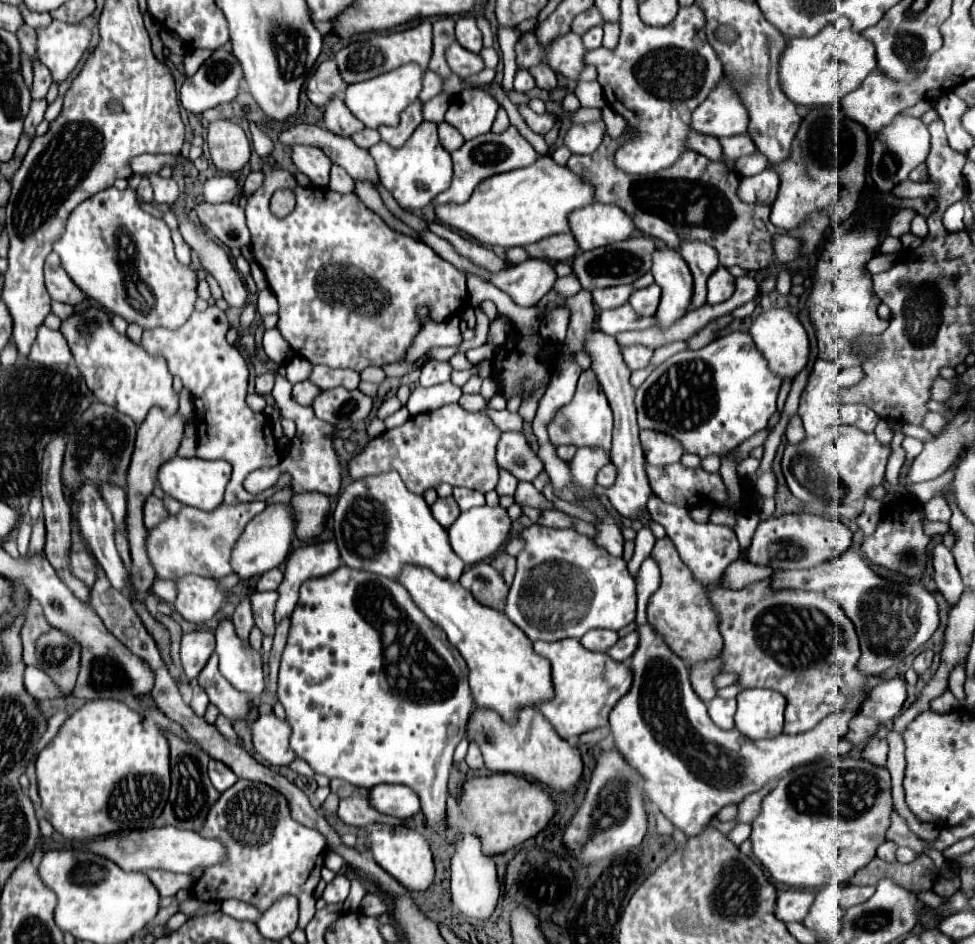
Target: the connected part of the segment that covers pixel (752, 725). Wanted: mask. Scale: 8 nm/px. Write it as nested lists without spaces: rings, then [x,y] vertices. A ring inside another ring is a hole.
[[[743,690],[737,694],[735,728],[747,738],[775,738],[783,732],[785,698],[775,690]]]

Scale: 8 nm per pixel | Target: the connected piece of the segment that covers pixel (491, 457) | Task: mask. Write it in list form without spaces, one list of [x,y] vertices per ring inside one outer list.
[[[447,404],[439,410],[413,416],[403,426],[369,440],[349,460],[347,468],[353,480],[397,470],[413,494],[423,494],[427,488],[437,488],[443,482],[489,492],[495,490],[499,480],[499,466],[495,462],[499,436],[499,428],[483,412],[471,414],[459,404]]]

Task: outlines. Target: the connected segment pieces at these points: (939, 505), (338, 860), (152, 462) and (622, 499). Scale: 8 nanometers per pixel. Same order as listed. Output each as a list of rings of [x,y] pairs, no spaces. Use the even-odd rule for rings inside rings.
[[[943,496],[931,498],[923,508],[925,508],[925,518],[927,518],[927,520],[949,522],[949,518],[951,518],[951,508],[947,506],[947,502],[945,502]]]
[[[329,850],[324,858],[324,866],[328,869],[332,870],[336,874],[341,870],[341,868],[345,865],[345,861],[341,856],[335,854],[335,852],[331,852]]]
[[[153,408],[145,422],[139,426],[137,430],[137,440],[135,440],[135,450],[133,450],[133,458],[127,470],[127,510],[129,510],[129,518],[125,518],[125,526],[129,526],[129,544],[131,544],[131,558],[133,558],[133,566],[131,566],[131,584],[133,590],[137,594],[137,598],[141,602],[145,602],[145,592],[151,590],[153,584],[153,566],[149,566],[149,558],[145,554],[145,538],[147,538],[147,528],[143,524],[143,514],[141,514],[141,506],[145,504],[145,498],[151,496],[153,488],[157,486],[157,470],[161,468],[161,462],[173,458],[177,454],[177,448],[181,444],[183,438],[183,420],[179,416],[179,412],[171,418],[167,418],[159,408]]]
[[[601,330],[593,332],[587,336],[585,342],[585,352],[591,354],[593,358],[593,370],[597,374],[597,380],[605,392],[605,396],[609,398],[609,406],[613,410],[613,418],[615,418],[615,428],[613,428],[613,450],[611,450],[611,460],[617,466],[617,482],[605,490],[605,494],[609,496],[611,504],[615,506],[615,510],[621,516],[627,518],[637,518],[639,508],[643,508],[647,504],[647,498],[651,494],[649,488],[649,480],[645,478],[645,454],[641,450],[639,444],[639,426],[637,426],[637,414],[635,414],[635,388],[629,382],[631,370],[625,366],[623,358],[621,358],[621,350],[617,348],[617,340]]]

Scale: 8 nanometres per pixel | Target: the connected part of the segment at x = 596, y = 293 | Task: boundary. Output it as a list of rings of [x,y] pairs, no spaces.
[[[613,286],[613,288],[603,288],[603,290],[593,290],[593,302],[597,304],[599,310],[607,308],[617,308],[629,300],[633,292],[633,286]]]

